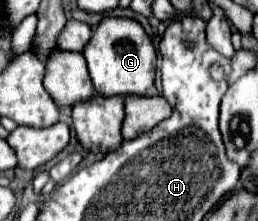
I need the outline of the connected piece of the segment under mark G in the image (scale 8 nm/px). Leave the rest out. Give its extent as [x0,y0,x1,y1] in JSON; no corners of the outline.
[82,16,156,96]

